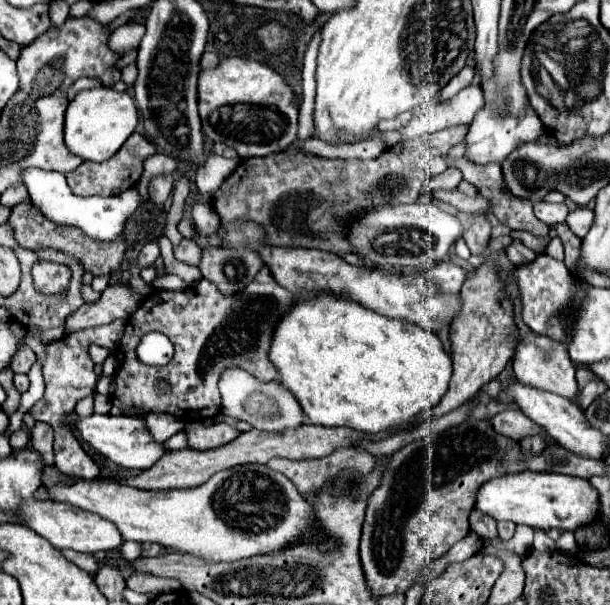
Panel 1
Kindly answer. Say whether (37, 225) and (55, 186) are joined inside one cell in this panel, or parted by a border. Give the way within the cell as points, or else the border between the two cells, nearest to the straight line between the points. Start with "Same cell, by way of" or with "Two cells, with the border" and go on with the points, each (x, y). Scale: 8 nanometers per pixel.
Two cells, with the border (29, 200), (39, 209), (39, 212), (43, 213), (47, 220), (53, 221), (53, 224), (78, 228), (81, 232), (89, 235), (89, 238), (92, 238)

